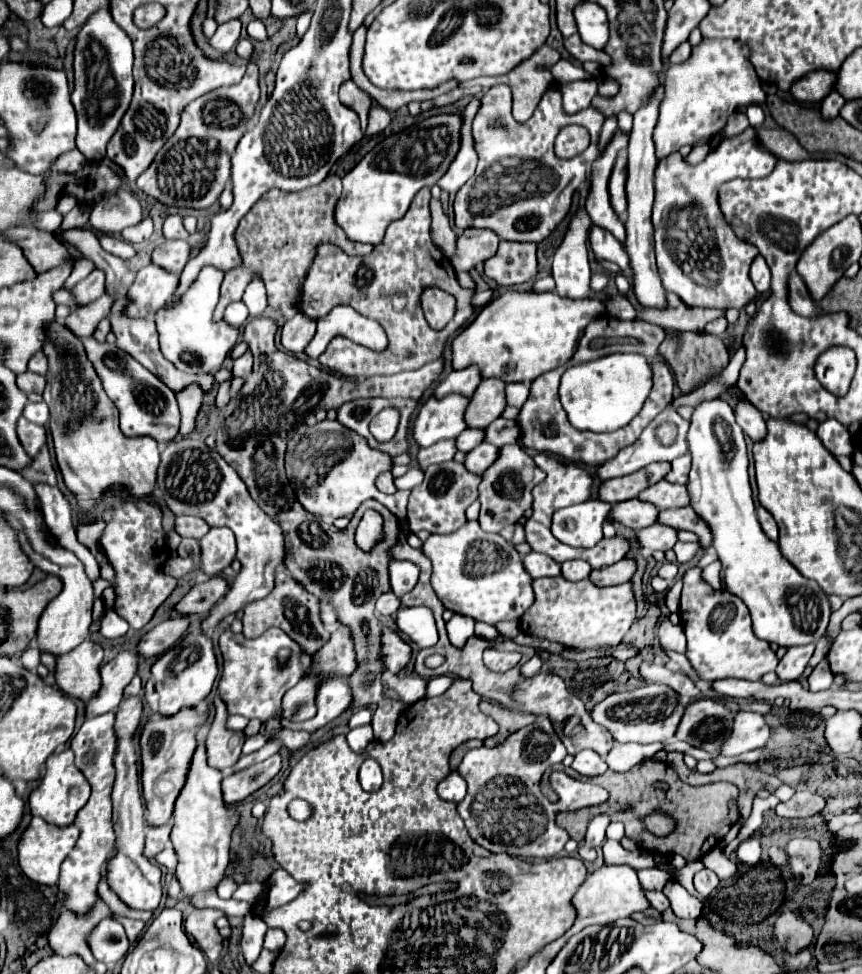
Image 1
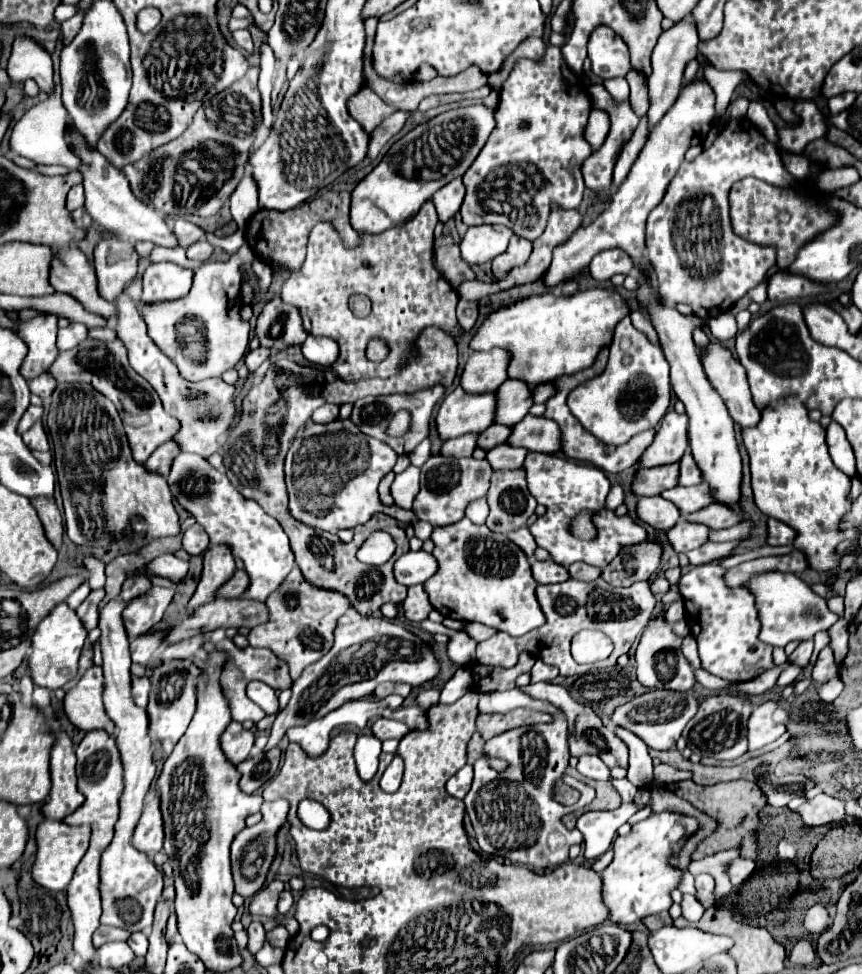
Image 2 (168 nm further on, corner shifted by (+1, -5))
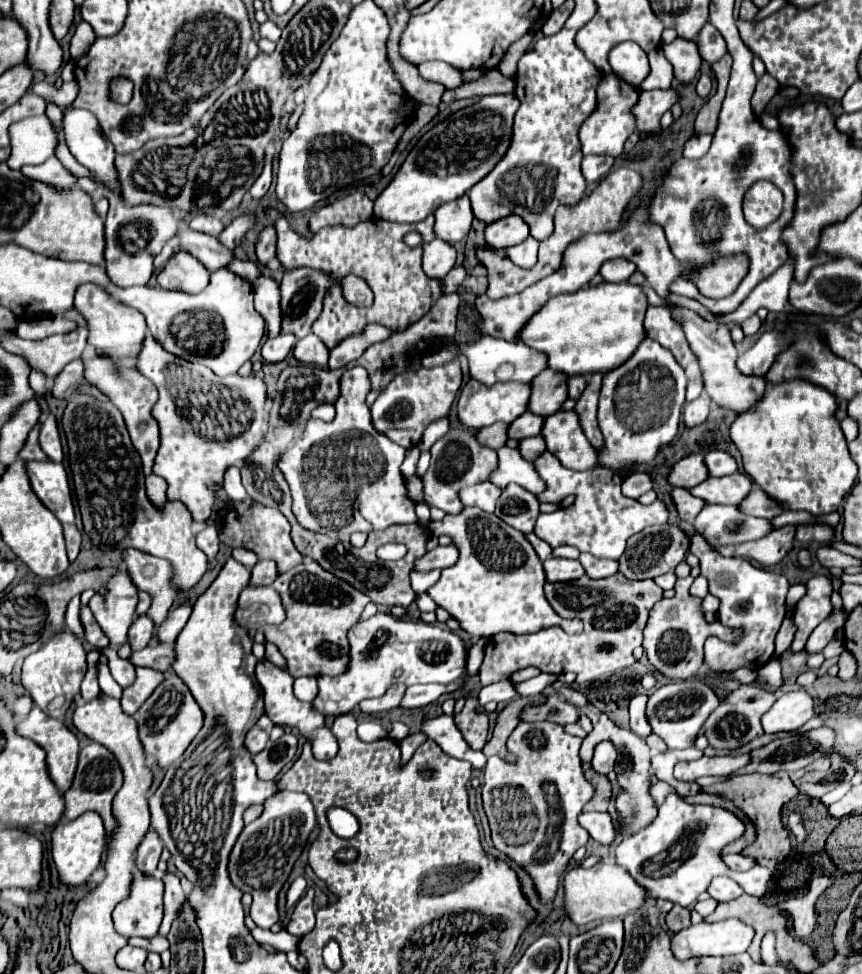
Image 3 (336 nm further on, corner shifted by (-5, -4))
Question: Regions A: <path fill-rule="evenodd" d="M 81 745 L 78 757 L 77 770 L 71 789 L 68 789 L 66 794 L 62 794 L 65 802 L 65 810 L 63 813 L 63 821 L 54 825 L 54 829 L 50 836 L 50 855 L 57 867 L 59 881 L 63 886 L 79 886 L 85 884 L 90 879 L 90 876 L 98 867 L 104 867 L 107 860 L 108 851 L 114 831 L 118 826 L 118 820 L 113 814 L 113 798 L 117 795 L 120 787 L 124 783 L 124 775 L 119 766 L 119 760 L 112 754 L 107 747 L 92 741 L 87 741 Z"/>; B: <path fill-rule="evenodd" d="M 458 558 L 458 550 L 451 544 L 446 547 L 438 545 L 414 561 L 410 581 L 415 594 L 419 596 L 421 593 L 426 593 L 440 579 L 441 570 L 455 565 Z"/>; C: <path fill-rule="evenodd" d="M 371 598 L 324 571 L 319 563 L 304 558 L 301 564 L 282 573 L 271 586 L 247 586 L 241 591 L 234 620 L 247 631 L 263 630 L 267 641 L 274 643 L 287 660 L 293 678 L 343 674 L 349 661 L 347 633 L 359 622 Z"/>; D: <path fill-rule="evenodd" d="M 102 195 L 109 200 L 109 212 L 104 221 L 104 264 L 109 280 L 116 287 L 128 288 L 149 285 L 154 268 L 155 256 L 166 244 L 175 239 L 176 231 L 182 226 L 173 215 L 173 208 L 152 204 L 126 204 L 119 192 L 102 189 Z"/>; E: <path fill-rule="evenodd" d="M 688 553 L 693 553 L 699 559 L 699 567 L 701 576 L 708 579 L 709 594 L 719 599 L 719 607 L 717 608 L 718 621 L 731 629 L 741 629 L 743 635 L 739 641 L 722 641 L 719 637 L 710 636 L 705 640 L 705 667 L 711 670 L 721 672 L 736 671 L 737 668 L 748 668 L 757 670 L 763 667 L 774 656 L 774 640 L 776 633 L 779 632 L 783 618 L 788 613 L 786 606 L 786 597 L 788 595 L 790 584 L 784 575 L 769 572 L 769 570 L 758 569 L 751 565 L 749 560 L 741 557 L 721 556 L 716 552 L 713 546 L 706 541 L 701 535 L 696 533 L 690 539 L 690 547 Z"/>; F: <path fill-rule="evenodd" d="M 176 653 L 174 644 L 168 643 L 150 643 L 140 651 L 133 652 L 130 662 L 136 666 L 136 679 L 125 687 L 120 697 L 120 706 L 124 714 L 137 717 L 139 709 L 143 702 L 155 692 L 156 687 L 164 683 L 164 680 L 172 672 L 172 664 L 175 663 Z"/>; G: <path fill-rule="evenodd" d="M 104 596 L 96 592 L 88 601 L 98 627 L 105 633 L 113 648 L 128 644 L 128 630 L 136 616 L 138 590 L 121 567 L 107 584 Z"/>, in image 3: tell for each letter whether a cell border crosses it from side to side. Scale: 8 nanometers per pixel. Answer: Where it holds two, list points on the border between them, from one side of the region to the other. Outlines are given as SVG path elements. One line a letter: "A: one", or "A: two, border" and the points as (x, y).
A: two, border (63, 820), (78, 817), (88, 811), (100, 816), (105, 839), (98, 866)
B: two, border (440, 570), (431, 569), (421, 572), (416, 569), (412, 571)
C: two, border (269, 586), (278, 595), (285, 612), (285, 617), (278, 624), (269, 624), (263, 630)
D: one
E: one
F: two, border (136, 667), (147, 666), (163, 671), (167, 675)
G: one

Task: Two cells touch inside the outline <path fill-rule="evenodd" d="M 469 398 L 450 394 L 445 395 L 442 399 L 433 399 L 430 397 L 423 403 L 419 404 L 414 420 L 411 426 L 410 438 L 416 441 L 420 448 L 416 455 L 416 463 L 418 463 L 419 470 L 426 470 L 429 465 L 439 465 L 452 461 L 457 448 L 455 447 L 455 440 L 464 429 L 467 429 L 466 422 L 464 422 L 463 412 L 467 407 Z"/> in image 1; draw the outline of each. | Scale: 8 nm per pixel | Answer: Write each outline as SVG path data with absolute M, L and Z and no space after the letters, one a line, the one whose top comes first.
M457 394L445 395L442 399L426 399L414 414L410 438L419 448L431 447L446 439L456 440L467 429L463 412L468 400Z
M454 439L442 440L431 447L420 448L416 455L416 463L418 463L419 470L424 471L429 465L452 461L456 451Z

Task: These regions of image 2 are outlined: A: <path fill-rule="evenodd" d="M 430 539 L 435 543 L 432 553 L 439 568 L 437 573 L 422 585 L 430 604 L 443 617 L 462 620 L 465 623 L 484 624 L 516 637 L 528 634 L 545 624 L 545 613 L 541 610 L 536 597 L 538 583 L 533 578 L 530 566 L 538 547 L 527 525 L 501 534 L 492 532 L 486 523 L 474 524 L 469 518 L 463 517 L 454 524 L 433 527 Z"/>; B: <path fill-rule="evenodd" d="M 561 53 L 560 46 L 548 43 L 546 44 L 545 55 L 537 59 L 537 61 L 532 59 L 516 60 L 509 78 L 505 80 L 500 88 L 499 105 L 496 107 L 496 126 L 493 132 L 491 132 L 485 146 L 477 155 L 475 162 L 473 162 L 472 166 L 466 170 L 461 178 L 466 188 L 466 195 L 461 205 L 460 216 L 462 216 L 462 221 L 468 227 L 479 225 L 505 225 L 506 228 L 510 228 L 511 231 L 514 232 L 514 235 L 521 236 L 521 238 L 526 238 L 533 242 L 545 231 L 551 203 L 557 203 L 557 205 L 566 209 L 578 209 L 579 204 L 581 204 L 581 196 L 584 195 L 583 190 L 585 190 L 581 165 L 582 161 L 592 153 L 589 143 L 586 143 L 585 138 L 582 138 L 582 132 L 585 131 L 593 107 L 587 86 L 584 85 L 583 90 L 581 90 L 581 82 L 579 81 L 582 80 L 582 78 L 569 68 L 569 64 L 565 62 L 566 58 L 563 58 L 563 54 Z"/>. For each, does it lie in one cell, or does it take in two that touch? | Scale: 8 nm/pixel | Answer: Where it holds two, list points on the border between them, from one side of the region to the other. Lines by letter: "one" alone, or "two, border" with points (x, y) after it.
A: two, border (506, 534), (518, 547), (530, 560)
B: one

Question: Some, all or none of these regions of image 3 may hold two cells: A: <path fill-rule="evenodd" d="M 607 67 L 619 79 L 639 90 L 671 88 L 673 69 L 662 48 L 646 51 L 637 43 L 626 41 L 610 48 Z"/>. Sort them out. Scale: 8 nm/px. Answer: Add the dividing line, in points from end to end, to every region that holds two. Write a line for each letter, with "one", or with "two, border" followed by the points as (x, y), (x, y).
A: two, border (647, 51), (649, 70), (639, 87)

